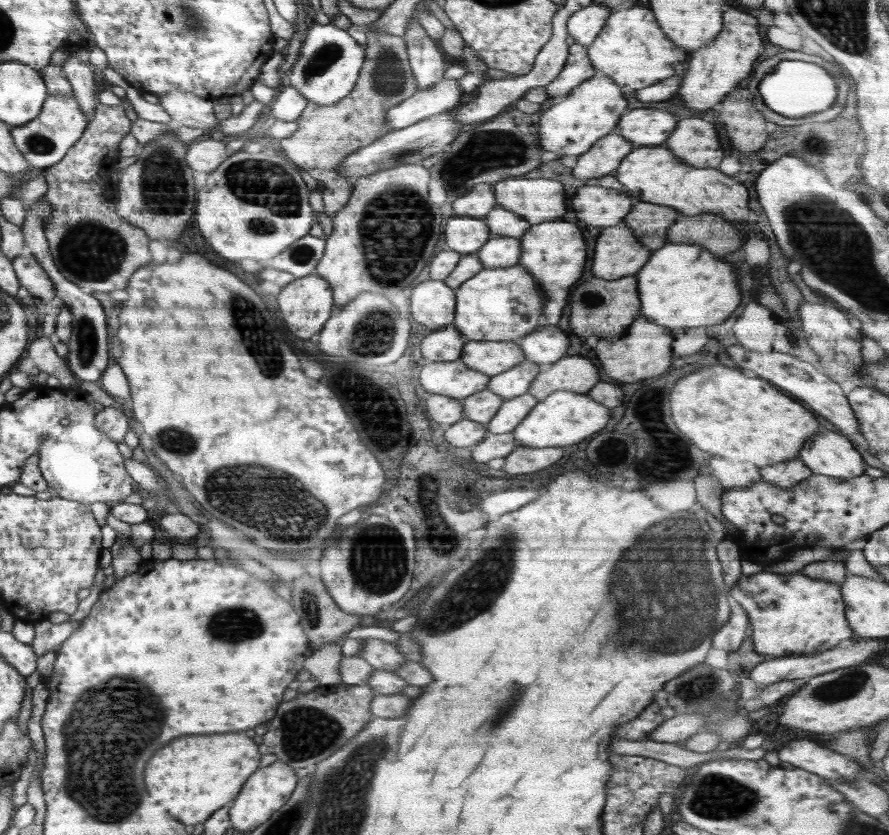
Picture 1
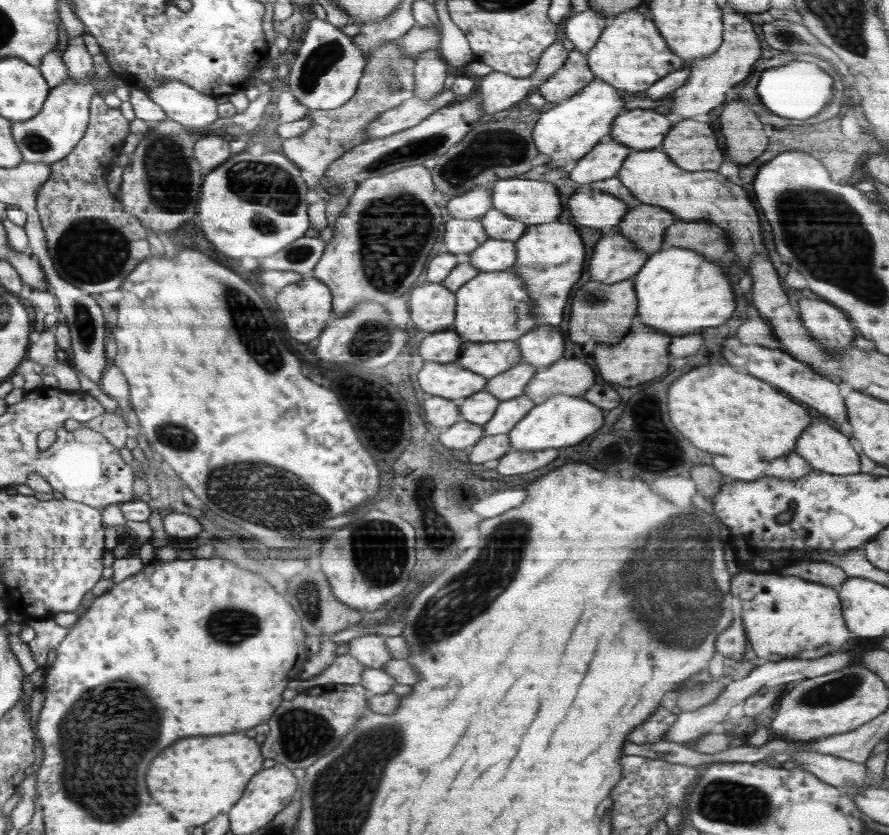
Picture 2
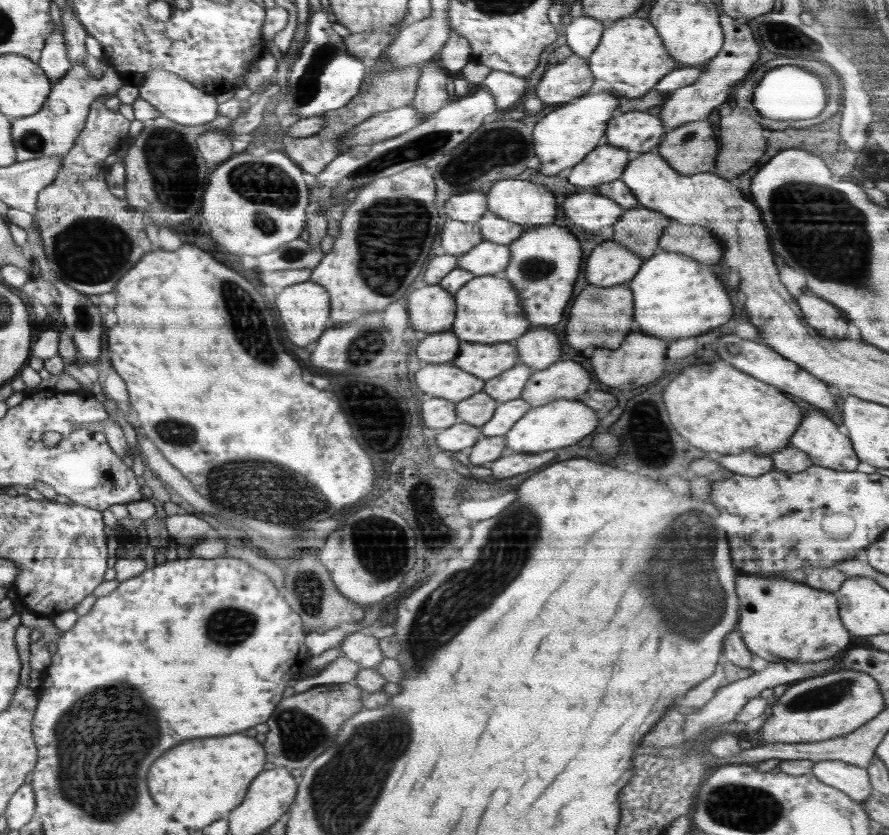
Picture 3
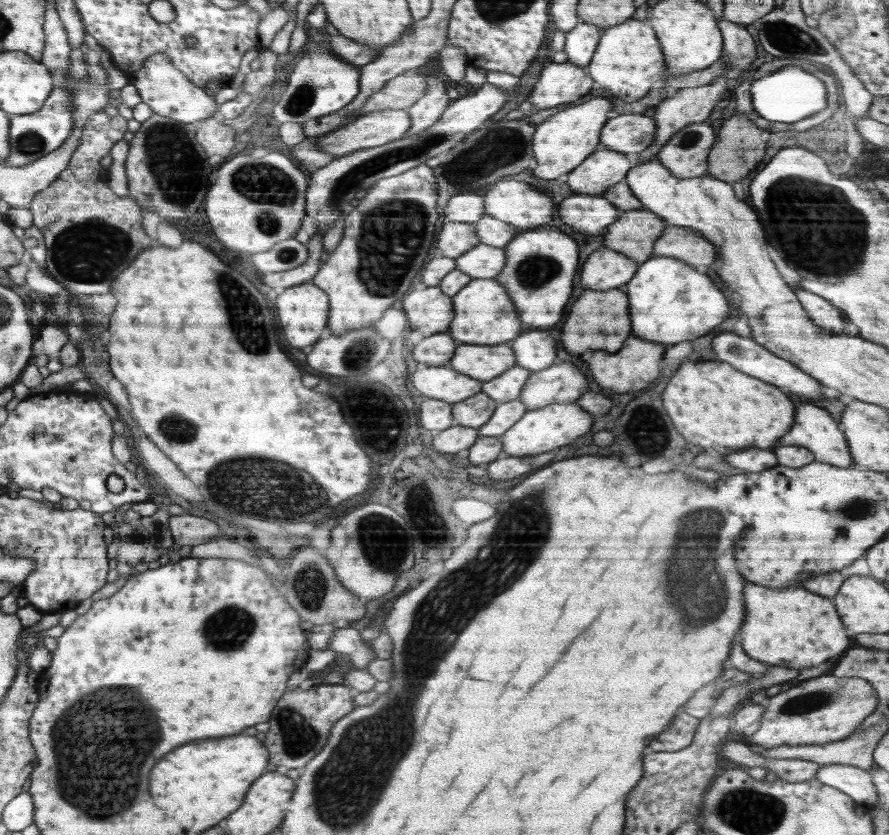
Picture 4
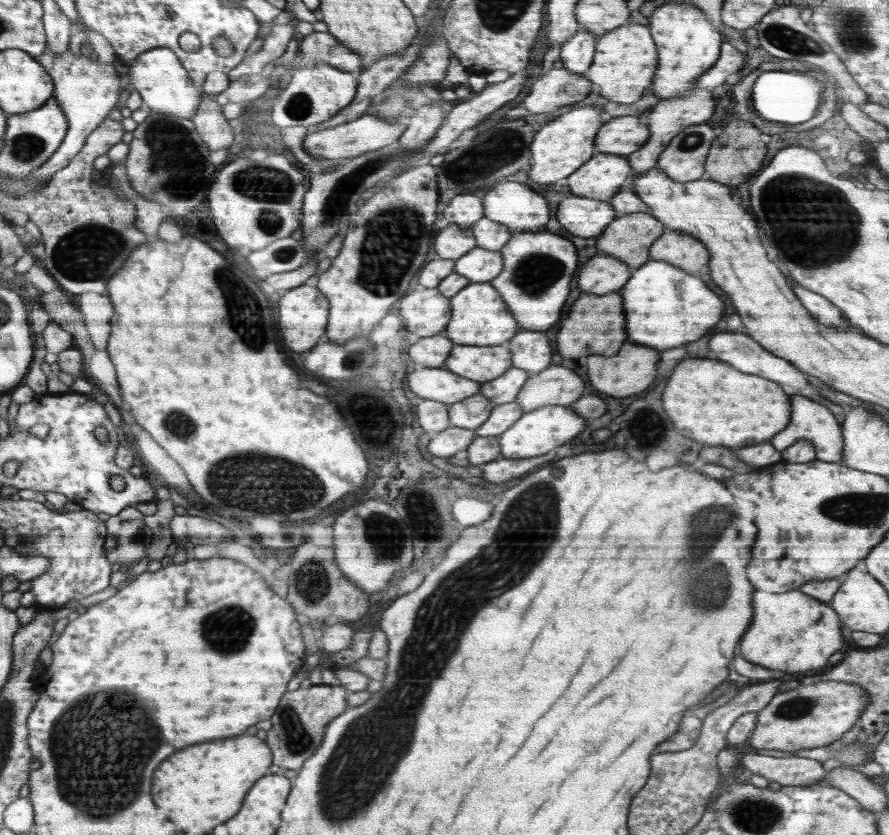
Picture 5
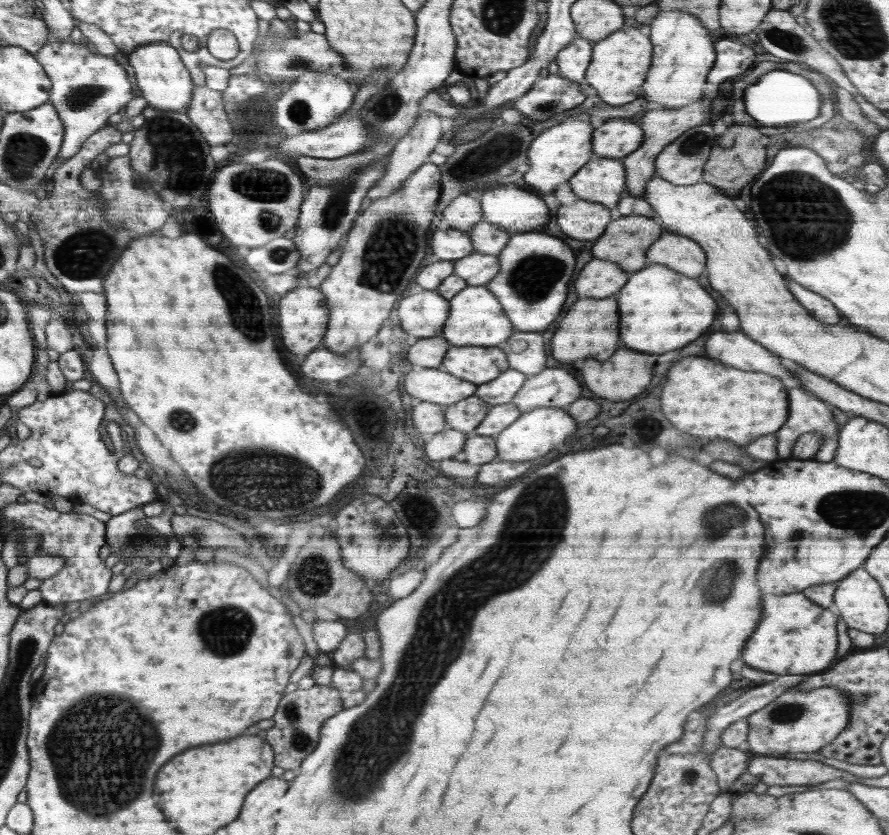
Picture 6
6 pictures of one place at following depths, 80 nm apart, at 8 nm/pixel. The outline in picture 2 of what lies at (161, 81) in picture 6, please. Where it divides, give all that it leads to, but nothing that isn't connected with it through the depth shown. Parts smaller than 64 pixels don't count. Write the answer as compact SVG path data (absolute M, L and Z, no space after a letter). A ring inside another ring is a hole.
M166 79L157 87L142 89L150 99L162 107L168 119L187 129L212 126L218 119L218 99L198 92L185 82Z

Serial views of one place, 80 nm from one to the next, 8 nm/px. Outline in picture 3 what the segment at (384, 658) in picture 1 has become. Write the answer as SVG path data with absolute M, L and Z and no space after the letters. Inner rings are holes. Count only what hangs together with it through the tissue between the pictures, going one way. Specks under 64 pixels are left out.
M359 630L348 634L338 647L346 658L356 662L361 668L374 668L384 660L379 649L379 639L368 631Z

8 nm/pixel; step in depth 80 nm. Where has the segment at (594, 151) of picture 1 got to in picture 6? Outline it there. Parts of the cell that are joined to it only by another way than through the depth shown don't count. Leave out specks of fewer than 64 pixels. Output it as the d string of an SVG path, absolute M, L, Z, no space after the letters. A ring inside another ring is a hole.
M594 156L568 183L579 199L603 204L612 210L626 191L624 160Z

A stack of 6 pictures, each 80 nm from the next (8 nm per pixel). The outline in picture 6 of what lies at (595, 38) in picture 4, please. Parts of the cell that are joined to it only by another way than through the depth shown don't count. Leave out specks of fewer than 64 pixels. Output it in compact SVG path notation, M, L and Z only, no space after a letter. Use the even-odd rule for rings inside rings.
M578 35L556 55L558 74L572 82L583 82L585 72L592 60L593 41Z

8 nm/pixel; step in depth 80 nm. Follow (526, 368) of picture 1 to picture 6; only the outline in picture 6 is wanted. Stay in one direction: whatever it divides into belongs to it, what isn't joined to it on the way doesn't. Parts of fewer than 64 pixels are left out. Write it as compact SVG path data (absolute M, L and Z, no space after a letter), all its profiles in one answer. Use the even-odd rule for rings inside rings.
M508 368L494 380L477 385L475 395L487 402L490 408L510 403L528 378L523 372Z

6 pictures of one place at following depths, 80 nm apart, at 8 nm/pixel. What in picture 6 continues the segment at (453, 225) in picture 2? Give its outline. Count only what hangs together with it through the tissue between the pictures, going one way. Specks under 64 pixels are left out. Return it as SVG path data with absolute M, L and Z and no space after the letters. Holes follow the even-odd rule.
M454 229L434 232L430 238L430 248L432 248L432 256L428 258L430 264L436 260L454 262L474 252L469 232Z

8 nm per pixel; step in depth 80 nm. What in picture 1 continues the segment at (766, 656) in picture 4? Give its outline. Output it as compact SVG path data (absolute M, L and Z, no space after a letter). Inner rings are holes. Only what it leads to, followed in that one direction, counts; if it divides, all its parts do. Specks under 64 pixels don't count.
M762 570L748 576L741 575L729 588L728 595L746 611L752 625L754 650L758 654L812 656L834 648L854 634L844 618L840 586L804 576L801 572L778 574Z

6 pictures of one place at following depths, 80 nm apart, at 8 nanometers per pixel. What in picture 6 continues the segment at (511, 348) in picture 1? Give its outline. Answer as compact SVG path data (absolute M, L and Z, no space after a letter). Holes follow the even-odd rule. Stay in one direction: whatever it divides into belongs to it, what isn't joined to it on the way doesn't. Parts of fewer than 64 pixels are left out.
M451 346L438 368L479 385L494 380L509 364L506 353L497 346Z

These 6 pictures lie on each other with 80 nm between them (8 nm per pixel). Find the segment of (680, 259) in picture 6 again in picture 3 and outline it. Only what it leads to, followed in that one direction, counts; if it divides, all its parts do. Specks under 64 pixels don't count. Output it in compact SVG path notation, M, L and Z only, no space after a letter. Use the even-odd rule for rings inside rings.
M673 221L659 238L659 250L681 252L694 261L718 264L724 257L724 243L699 224L685 225Z

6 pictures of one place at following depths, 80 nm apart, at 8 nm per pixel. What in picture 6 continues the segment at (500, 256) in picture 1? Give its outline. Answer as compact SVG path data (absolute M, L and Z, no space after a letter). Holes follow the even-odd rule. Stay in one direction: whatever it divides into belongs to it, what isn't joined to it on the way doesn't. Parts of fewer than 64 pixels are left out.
M472 252L453 263L453 273L463 278L470 286L489 283L500 270L500 260L496 256Z

